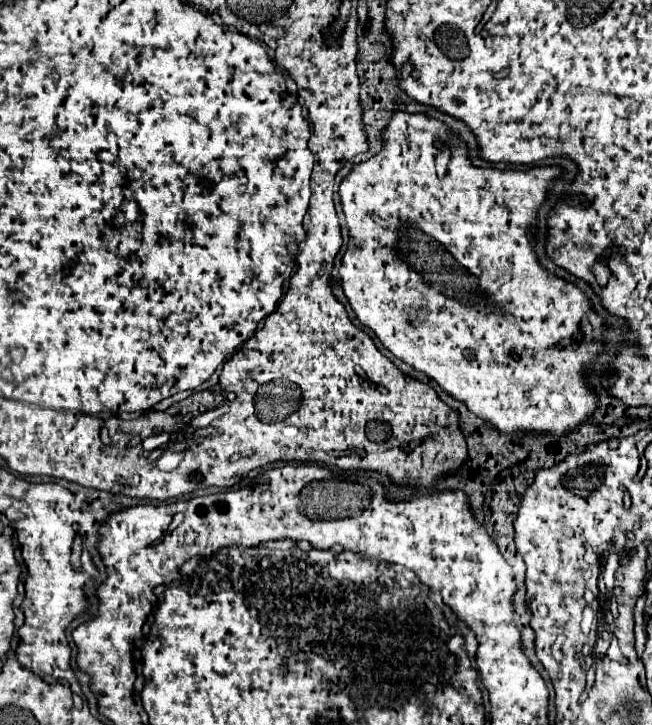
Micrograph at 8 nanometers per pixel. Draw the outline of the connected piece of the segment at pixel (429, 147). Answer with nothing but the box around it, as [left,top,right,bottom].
[340,111,604,437]

